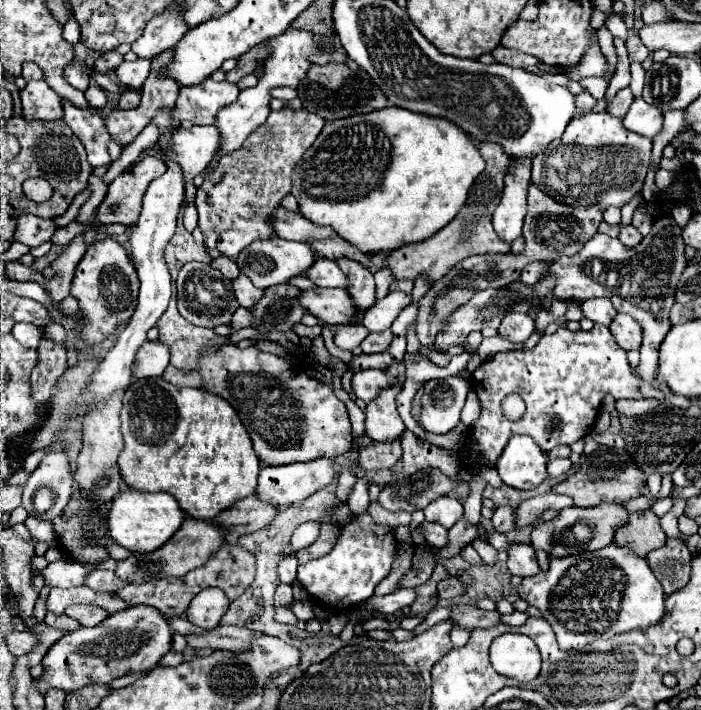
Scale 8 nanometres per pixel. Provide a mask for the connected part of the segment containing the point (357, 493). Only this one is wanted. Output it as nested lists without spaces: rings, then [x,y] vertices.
[[[358,479],[356,487],[354,487],[352,495],[350,495],[348,507],[350,507],[352,515],[360,515],[360,513],[364,513],[364,511],[368,509],[368,505],[370,505],[370,499],[368,499],[368,487],[366,487],[366,483],[364,483],[362,479]]]

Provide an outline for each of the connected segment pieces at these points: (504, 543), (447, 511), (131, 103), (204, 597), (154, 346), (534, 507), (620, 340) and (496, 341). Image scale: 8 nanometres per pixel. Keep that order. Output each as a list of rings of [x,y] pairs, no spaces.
[[[481,516],[479,524],[482,529],[486,529],[490,533],[490,545],[492,547],[502,547],[508,553],[508,569],[512,571],[512,575],[518,577],[530,577],[540,573],[538,561],[536,561],[536,553],[532,549],[532,545],[524,545],[524,543],[510,543],[504,535],[498,535],[490,523],[490,519],[484,519]]]
[[[448,495],[432,501],[424,509],[424,515],[426,515],[428,521],[436,521],[436,523],[440,523],[444,527],[452,527],[458,519],[462,519],[462,513],[464,513],[462,503],[458,499],[454,499],[454,497],[448,497]]]
[[[124,91],[124,93],[120,95],[118,107],[120,107],[120,109],[132,109],[132,107],[136,107],[138,103],[140,103],[140,93],[136,93],[136,91]]]
[[[208,587],[190,601],[186,619],[196,627],[212,629],[218,625],[220,617],[228,611],[228,605],[230,605],[230,601],[224,595],[224,591],[220,591],[216,587]]]
[[[146,341],[136,351],[136,359],[132,365],[132,377],[160,377],[170,363],[170,349],[158,341]]]
[[[546,493],[546,495],[538,495],[538,497],[532,497],[528,501],[522,501],[518,507],[516,507],[516,529],[524,529],[532,523],[536,523],[538,515],[546,509],[564,509],[564,507],[572,507],[572,499],[570,497],[564,497],[564,495],[554,495],[554,493]]]
[[[616,315],[616,319],[610,325],[610,333],[614,335],[616,343],[624,349],[624,351],[632,351],[638,349],[642,343],[642,329],[640,325],[630,317],[630,315]]]
[[[496,335],[496,337],[490,337],[490,339],[482,341],[482,345],[478,347],[478,355],[482,357],[482,361],[488,361],[500,351],[514,351],[514,349],[524,349],[524,343],[522,345],[520,343],[510,343],[508,339],[504,341],[500,335]]]

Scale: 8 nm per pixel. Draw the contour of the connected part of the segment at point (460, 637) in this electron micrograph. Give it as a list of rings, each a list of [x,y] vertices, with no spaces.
[[[454,627],[454,629],[450,631],[450,637],[452,637],[454,647],[462,647],[462,645],[466,645],[466,643],[468,643],[468,639],[470,639],[470,629]]]

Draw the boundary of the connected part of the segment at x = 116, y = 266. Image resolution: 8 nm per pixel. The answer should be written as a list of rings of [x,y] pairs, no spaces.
[[[114,239],[92,243],[84,253],[80,265],[76,267],[70,289],[70,295],[78,299],[78,307],[82,313],[82,319],[74,325],[74,329],[80,331],[78,337],[92,347],[108,339],[118,325],[128,323],[128,319],[132,317],[132,303],[136,303],[138,287],[140,281],[136,269],[120,243],[116,243]]]

